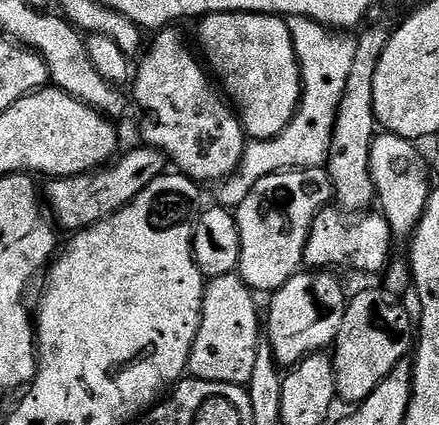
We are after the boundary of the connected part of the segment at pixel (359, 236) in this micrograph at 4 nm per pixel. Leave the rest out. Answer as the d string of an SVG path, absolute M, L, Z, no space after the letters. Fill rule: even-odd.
M331 204L323 208L318 212L318 215L314 217L314 221L310 224L310 235L308 236L308 240L304 244L304 256L302 257L302 265L306 268L338 268L334 266L351 266L354 270L359 270L362 274L378 274L381 275L383 271L389 267L392 261L392 255L390 253L394 250L394 245L396 245L396 239L394 233L392 232L392 228L388 224L388 220L384 217L380 212L354 212L347 213L347 211L339 208L337 205Z

